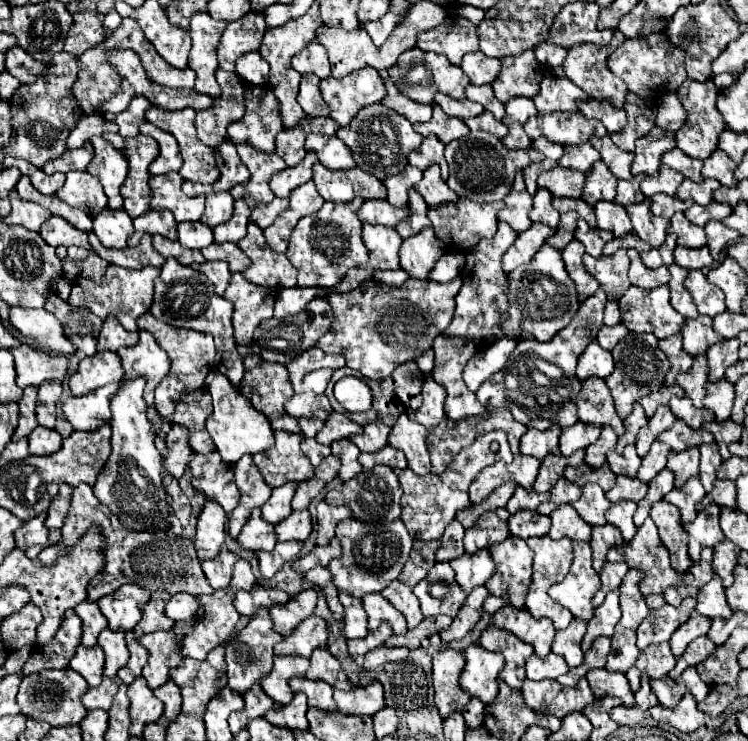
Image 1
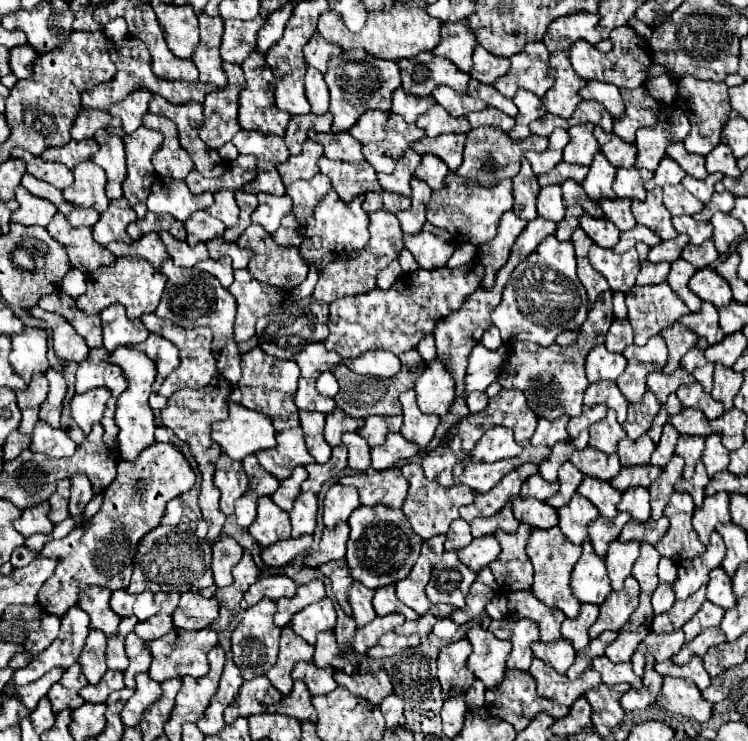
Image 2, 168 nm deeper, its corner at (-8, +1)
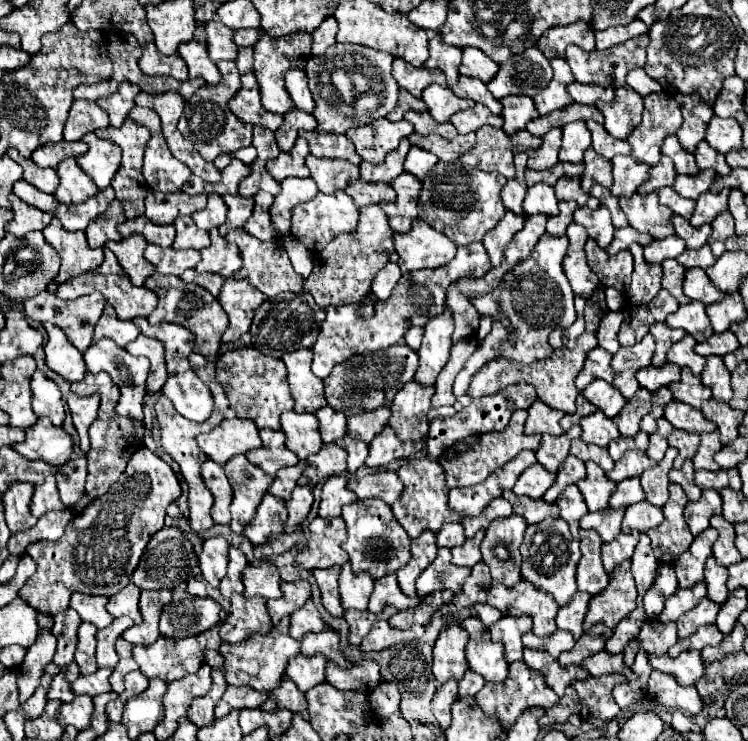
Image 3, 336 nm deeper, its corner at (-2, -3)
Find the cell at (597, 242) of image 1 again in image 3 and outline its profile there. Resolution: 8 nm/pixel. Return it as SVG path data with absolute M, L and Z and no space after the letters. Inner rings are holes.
M577 208L573 220L577 224L581 224L587 234L601 246L607 248L613 240L613 224L611 224L611 214L607 212L607 208L599 208L599 210L589 210L589 208Z

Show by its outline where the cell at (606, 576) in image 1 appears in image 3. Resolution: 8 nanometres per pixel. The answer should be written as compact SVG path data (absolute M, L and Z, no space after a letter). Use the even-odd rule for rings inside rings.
M631 532L631 534L619 534L611 544L603 544L601 546L601 556L603 556L603 566L607 570L607 574L613 574L613 570L629 560L633 556L633 548L639 540L639 532Z

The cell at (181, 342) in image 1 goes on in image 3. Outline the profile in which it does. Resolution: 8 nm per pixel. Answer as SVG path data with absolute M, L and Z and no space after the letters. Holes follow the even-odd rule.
M135 318L133 320L141 334L147 334L151 338L157 338L165 344L165 358L167 358L167 368L169 368L169 378L165 382L165 386L161 388L161 394L165 398L169 398L173 402L173 406L189 420L193 422L203 422L207 420L207 416L211 414L211 392L209 388L195 376L195 372L191 370L191 364L189 364L189 356L193 352L193 346L195 346L195 336L193 332L189 332L187 328L183 326L177 326L177 324L167 324L167 322L161 322L157 326L151 326L147 322L147 318Z

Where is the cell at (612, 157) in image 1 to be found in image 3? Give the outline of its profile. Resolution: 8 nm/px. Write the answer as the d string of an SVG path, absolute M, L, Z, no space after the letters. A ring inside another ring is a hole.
M587 120L587 128L589 128L591 134L593 134L593 150L595 150L599 156L611 160L611 158L615 158L617 154L625 154L625 156L631 154L631 146L629 146L625 140L615 140L601 124L597 124L597 122L593 122L593 120Z

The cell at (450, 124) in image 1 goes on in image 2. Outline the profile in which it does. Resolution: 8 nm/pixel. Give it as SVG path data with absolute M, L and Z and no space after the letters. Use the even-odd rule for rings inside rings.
M435 104L433 110L421 114L417 118L417 126L423 128L427 132L427 136L441 136L441 134L467 134L471 130L471 124L467 122L467 118L453 118L445 112L445 108L441 108L439 104Z

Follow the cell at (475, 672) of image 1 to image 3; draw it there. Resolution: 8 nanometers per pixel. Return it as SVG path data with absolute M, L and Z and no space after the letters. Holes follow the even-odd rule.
M475 616L463 620L461 626L469 632L469 644L465 648L469 668L493 684L507 678L509 664L503 658L503 644L491 640L489 628Z

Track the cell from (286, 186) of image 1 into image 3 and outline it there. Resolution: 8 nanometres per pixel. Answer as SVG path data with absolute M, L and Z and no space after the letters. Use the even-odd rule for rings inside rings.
M297 138L295 146L291 152L281 152L275 160L267 162L267 172L277 180L283 182L289 176L299 176L299 178L307 178L309 176L309 168L305 166L305 158L309 156L309 146L307 140Z

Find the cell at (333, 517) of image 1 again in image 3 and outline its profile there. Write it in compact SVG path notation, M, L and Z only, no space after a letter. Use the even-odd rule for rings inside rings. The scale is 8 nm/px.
M331 476L323 484L321 504L319 504L319 516L321 518L337 518L341 516L341 508L345 504L355 502L357 496L347 488L345 476Z

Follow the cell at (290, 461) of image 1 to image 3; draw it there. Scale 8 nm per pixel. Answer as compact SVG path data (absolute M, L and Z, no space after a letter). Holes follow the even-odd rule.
M261 430L259 434L261 434L261 440L263 440L263 446L247 452L247 458L255 466L259 466L265 474L275 476L281 468L299 464L299 458L285 446L285 434L281 430L279 432Z

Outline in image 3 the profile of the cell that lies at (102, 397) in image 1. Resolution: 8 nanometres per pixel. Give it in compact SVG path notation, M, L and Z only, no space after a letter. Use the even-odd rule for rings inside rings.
M69 394L67 396L67 404L69 404L69 410L71 410L71 416L73 416L73 426L79 434L79 448L83 452L89 450L89 436L87 436L87 430L91 426L91 422L95 420L97 416L97 408L99 408L99 396L93 394L93 396L77 396L77 394Z

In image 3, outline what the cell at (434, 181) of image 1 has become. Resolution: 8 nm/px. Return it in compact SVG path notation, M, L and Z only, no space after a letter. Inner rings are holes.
M411 146L407 158L405 158L405 170L409 174L413 174L415 178L423 180L427 176L427 172L431 172L431 168L435 168L435 164L439 162L439 158L427 150L415 148Z

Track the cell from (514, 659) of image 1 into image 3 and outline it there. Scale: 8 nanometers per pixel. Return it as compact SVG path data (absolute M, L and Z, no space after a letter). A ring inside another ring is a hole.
M505 616L489 628L491 640L501 642L505 646L505 658L509 664L519 662L523 658L521 636L525 632L531 632L531 628L533 628L533 624L531 624L531 618L527 618L527 616L519 616L519 618Z

